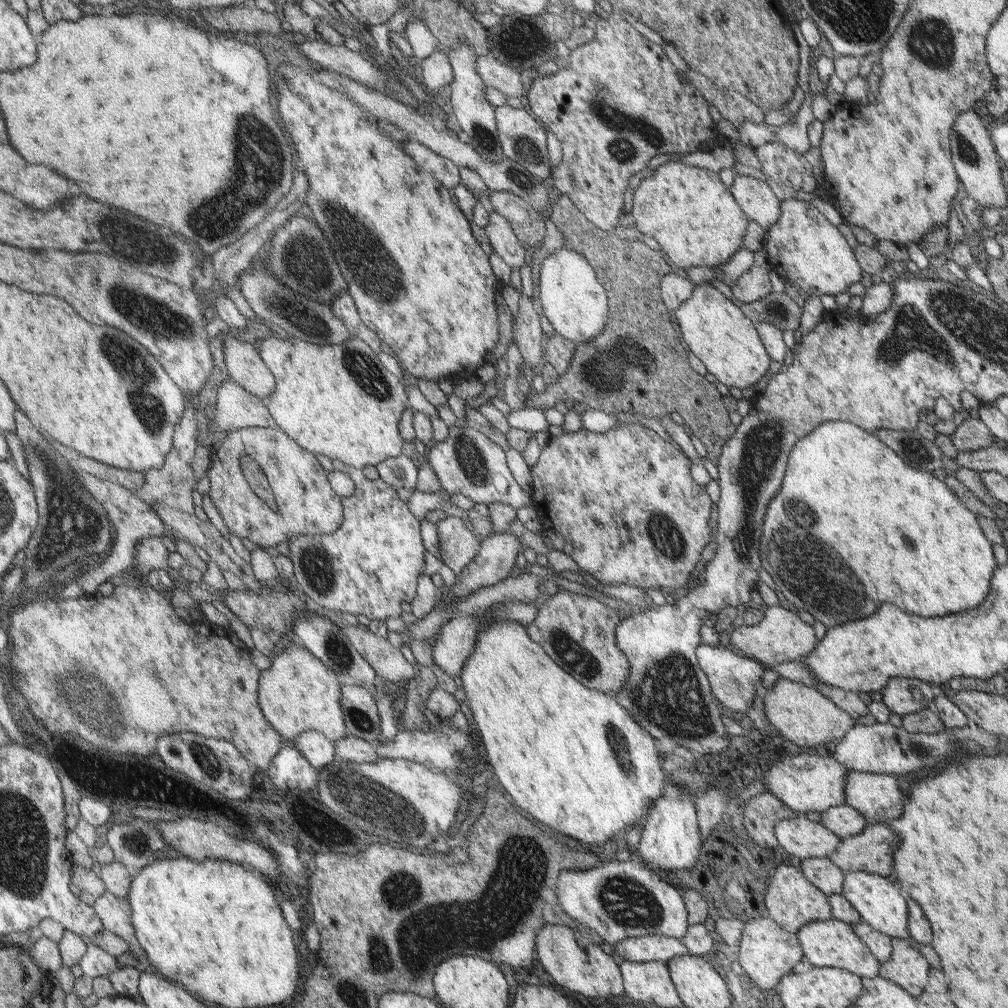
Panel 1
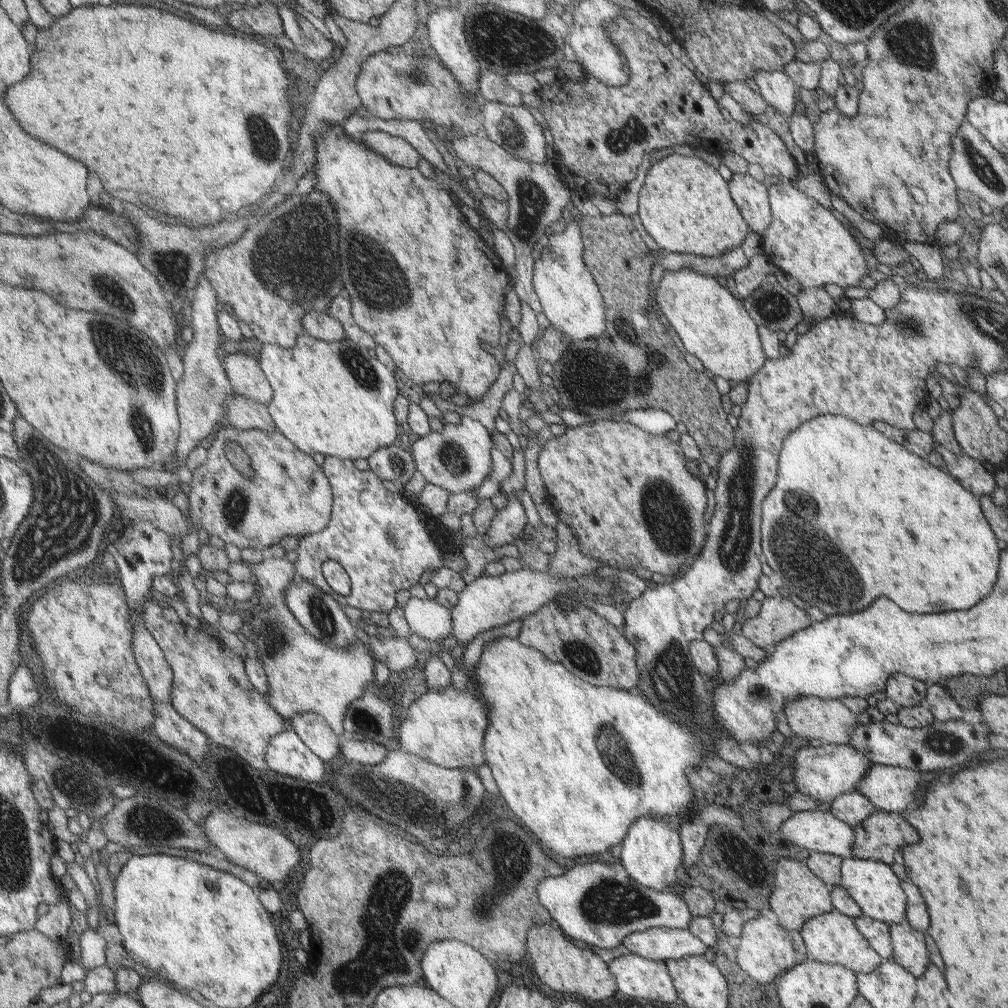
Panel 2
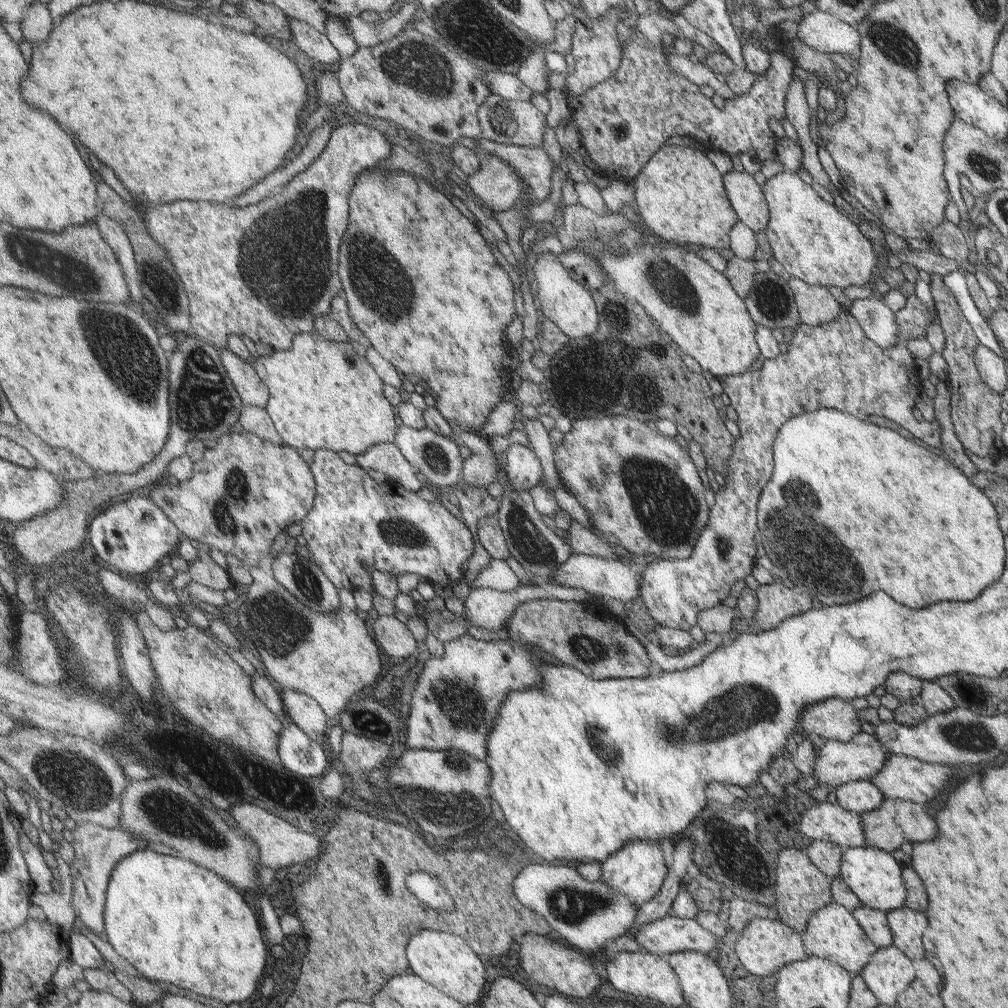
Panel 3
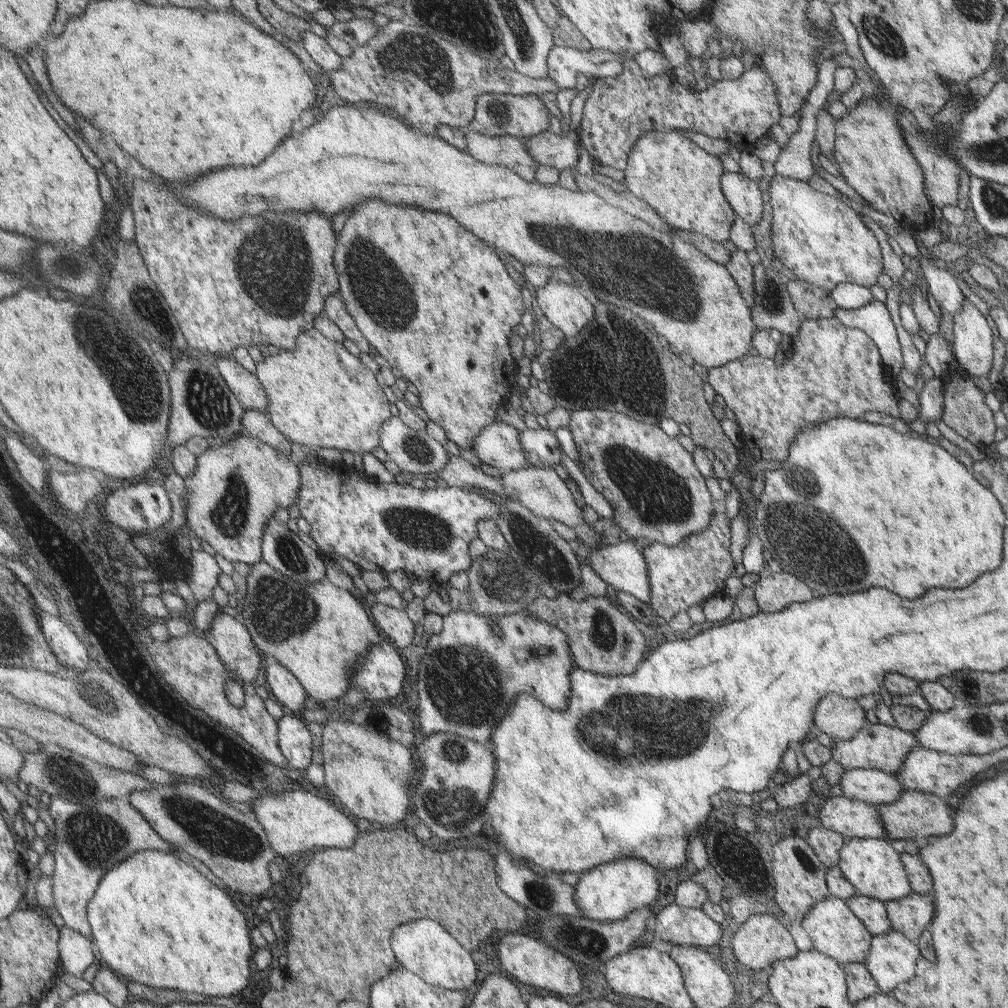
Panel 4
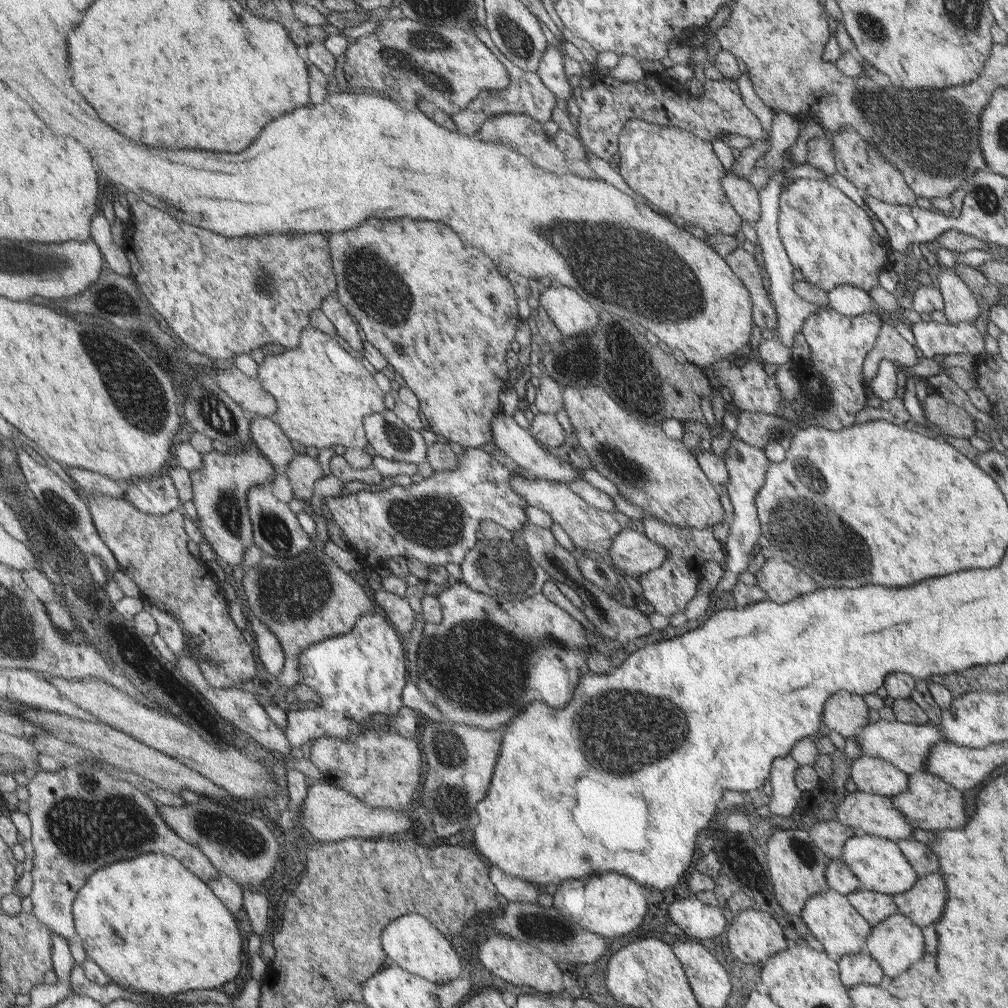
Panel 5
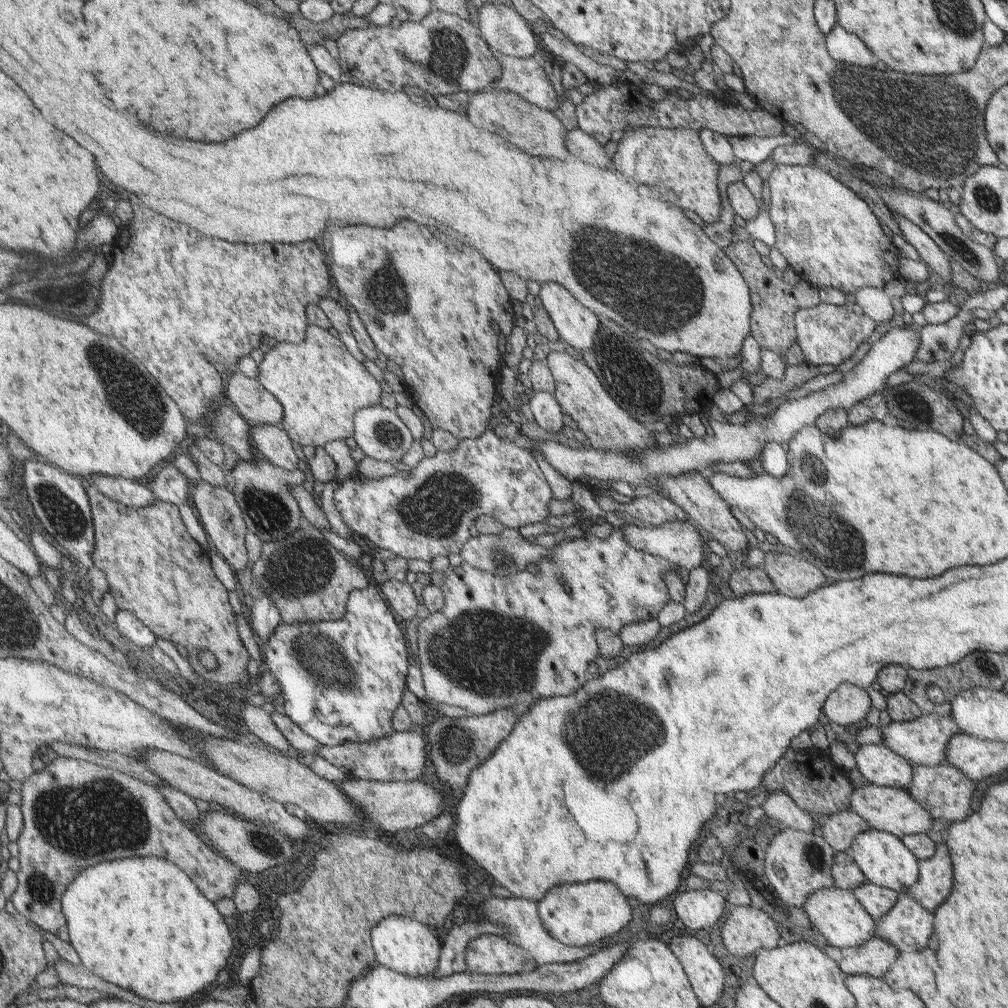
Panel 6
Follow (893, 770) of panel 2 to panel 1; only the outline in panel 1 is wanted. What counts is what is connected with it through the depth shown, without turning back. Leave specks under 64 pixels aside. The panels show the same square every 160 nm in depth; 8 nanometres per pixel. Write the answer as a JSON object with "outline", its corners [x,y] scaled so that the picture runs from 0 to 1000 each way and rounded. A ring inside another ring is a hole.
{"outline":[[[844,765],[840,771],[840,790],[837,798],[855,807],[859,817],[881,817],[892,812],[894,796],[892,782],[884,769],[872,767],[853,767]]]}

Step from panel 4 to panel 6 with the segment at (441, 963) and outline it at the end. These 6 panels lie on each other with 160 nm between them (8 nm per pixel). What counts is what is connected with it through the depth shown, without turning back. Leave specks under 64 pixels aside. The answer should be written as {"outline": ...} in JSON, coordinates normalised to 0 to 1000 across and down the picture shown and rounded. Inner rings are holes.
{"outline":[[[388,909],[372,921],[372,948],[374,957],[408,969],[425,969],[432,964],[436,949],[436,935],[432,927],[420,917],[404,909]]]}

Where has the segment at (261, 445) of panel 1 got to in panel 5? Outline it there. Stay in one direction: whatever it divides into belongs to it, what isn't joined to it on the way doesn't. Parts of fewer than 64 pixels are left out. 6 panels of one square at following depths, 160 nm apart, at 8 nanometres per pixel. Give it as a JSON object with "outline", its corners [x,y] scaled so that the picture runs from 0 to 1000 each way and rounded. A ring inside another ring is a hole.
{"outline":[[[251,439],[226,450],[209,447],[202,450],[202,454],[201,464],[188,469],[192,489],[190,498],[195,507],[194,520],[203,537],[226,562],[241,561],[243,548],[253,541],[252,520],[245,492],[255,480],[267,482],[279,467],[274,465],[269,456]]]}

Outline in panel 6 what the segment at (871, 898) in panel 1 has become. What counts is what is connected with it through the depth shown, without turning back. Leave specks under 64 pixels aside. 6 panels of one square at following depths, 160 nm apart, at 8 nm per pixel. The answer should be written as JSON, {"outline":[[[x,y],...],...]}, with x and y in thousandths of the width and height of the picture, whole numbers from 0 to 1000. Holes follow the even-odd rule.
{"outline":[[[862,821],[860,825],[850,830],[841,844],[846,855],[850,857],[850,861],[856,865],[856,869],[863,877],[886,883],[892,887],[902,884],[911,874],[913,856],[896,839],[896,835],[890,833],[886,827]]]}

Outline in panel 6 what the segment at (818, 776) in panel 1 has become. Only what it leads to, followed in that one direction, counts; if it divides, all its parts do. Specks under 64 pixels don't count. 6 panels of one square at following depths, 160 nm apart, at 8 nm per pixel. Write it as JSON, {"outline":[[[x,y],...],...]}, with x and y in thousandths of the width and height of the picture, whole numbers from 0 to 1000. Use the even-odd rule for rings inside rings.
{"outline":[[[917,707],[908,714],[897,716],[883,716],[872,722],[874,725],[875,740],[880,740],[888,748],[896,750],[906,761],[931,760],[938,752],[938,744],[941,734],[951,727],[951,720],[942,710]]]}

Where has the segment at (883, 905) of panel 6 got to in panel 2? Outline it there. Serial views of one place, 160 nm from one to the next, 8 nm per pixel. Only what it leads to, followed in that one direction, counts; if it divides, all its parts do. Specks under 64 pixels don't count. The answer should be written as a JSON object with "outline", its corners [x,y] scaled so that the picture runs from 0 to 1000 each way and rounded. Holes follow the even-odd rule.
{"outline":[[[856,907],[852,908],[846,914],[848,921],[862,936],[862,938],[873,948],[874,952],[884,952],[886,937],[883,932],[881,919]]]}

